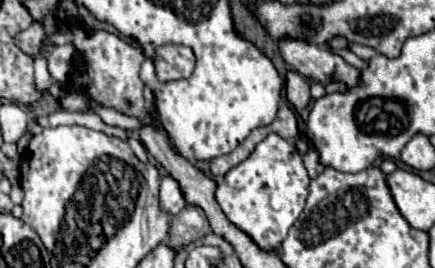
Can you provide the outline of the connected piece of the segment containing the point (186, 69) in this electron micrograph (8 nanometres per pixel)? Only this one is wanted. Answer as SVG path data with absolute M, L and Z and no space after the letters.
M163 44L153 54L153 64L157 78L161 82L189 78L195 68L195 54L187 46L177 44Z

